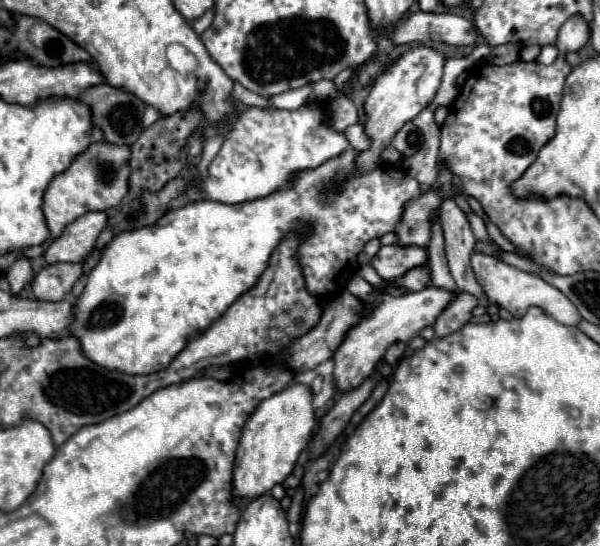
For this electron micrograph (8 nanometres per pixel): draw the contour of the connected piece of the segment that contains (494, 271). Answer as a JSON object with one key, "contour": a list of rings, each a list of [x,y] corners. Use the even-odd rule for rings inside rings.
{"contour":[[[480,252],[472,254],[470,264],[472,264],[476,280],[484,288],[488,300],[498,304],[498,306],[502,306],[502,308],[506,308],[514,318],[522,318],[530,306],[538,306],[560,324],[576,326],[576,322],[580,322],[580,314],[578,314],[576,306],[572,306],[572,302],[560,290],[556,290],[552,284],[548,284],[540,276],[522,272],[518,268],[512,268],[512,266],[500,262],[494,256],[486,256],[486,254],[480,254]]]}

